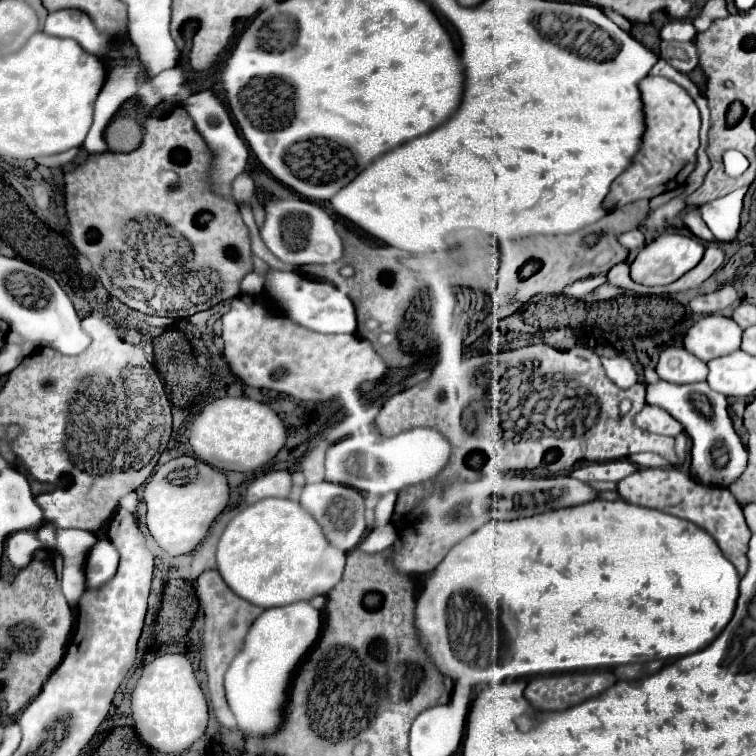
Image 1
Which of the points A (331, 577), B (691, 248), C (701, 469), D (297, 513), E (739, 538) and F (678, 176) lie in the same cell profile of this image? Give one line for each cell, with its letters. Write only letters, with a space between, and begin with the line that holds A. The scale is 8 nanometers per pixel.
A D
B
C
E
F

